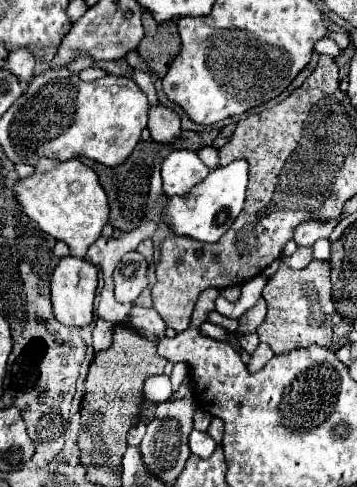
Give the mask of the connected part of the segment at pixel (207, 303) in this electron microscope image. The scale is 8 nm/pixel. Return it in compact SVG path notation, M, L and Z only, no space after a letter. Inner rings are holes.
M215 288L208 289L200 294L194 308L194 316L191 316L190 327L200 327L206 321L218 296L220 296L220 290Z

